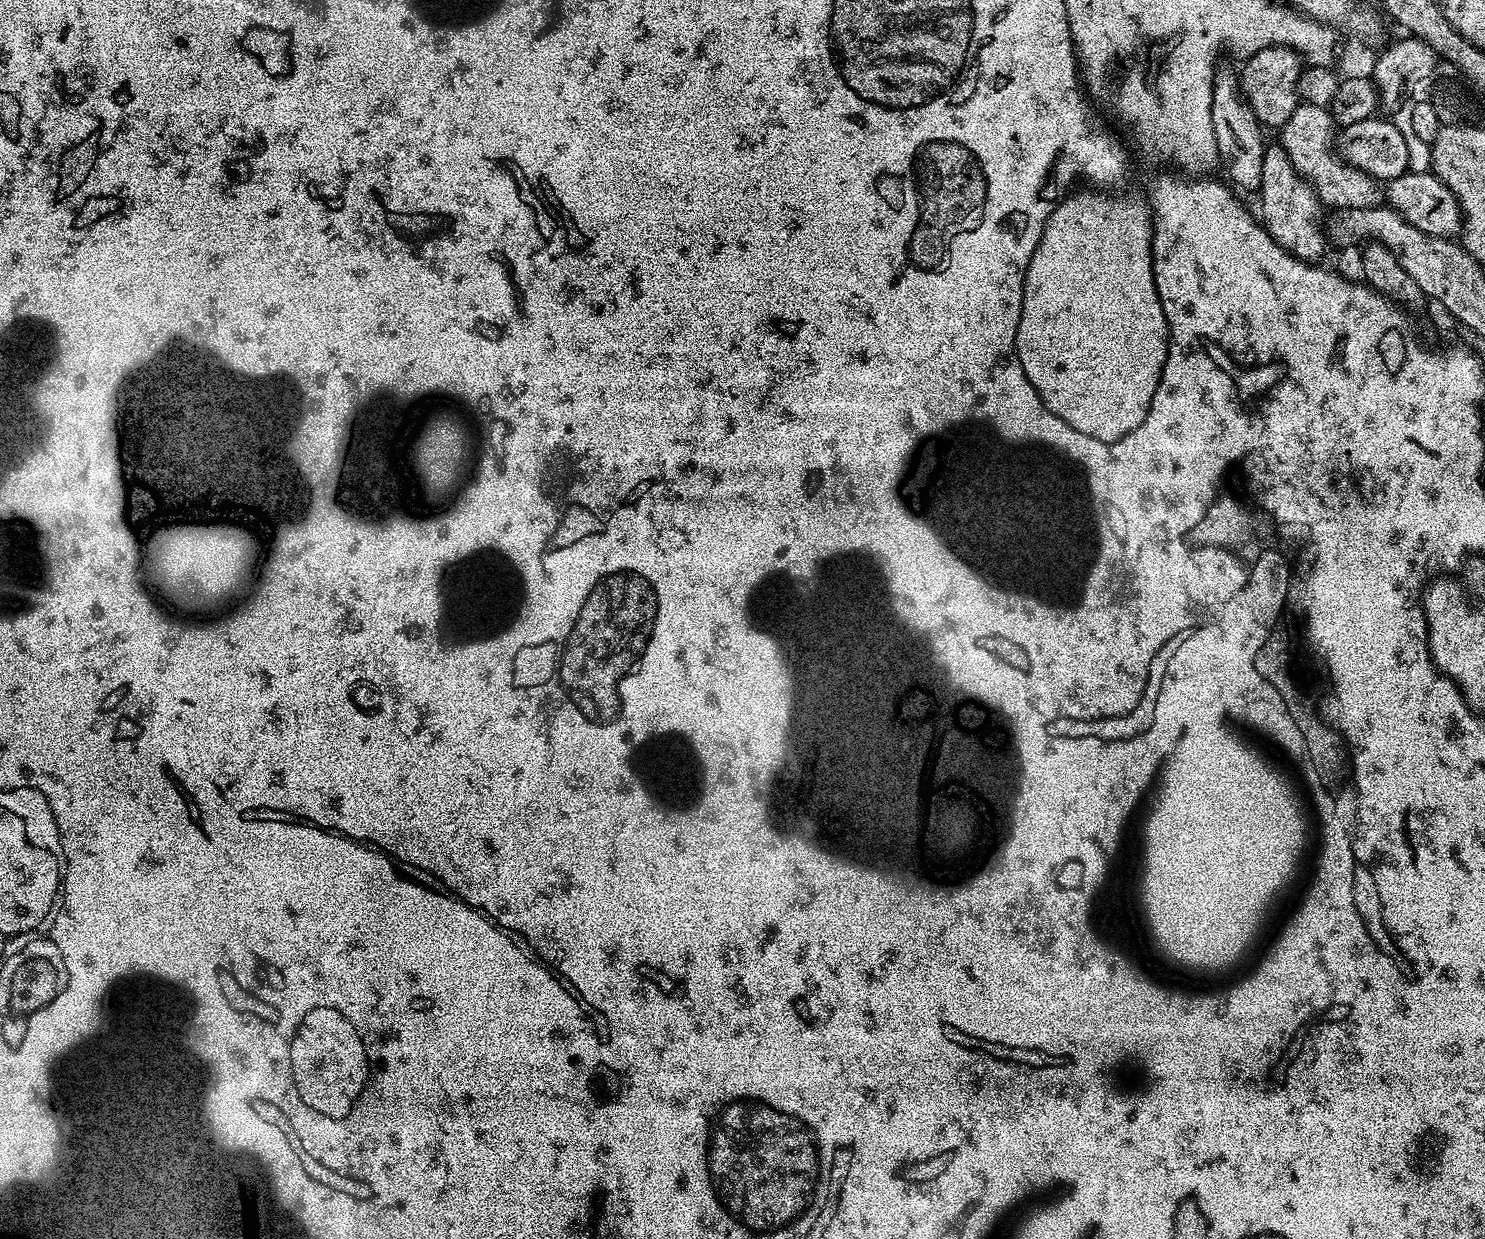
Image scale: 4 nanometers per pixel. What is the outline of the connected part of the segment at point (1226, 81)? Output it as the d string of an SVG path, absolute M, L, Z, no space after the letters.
M1221 67L1212 79L1210 131L1212 131L1210 140L1214 145L1214 150L1220 156L1220 164L1228 171L1227 179L1241 193L1255 193L1262 182L1262 158L1266 147L1266 141L1264 141L1266 132L1260 119L1254 114L1254 110L1244 101L1244 93L1240 91L1239 75L1228 68Z

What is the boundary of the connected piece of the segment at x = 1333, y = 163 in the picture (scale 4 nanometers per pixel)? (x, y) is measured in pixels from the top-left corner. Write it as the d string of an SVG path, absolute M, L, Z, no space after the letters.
M1301 103L1294 114L1279 129L1279 147L1286 150L1294 170L1316 190L1321 205L1329 209L1375 208L1381 203L1381 185L1371 176L1344 161L1338 151L1338 128L1331 111L1322 106Z

